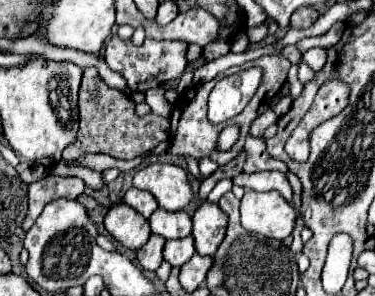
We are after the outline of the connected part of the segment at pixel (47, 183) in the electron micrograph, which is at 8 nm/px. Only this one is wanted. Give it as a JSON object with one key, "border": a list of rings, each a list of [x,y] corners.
{"border":[[[47,174],[45,178],[33,182],[29,186],[29,212],[23,222],[23,230],[27,232],[33,222],[39,218],[43,212],[45,204],[59,200],[59,198],[79,198],[79,194],[85,190],[85,182],[77,176],[57,176],[57,174]]]}

